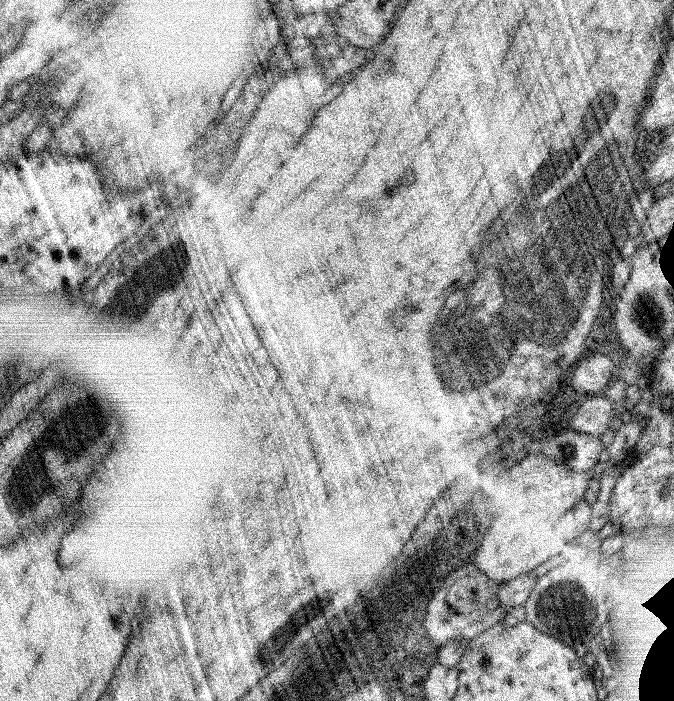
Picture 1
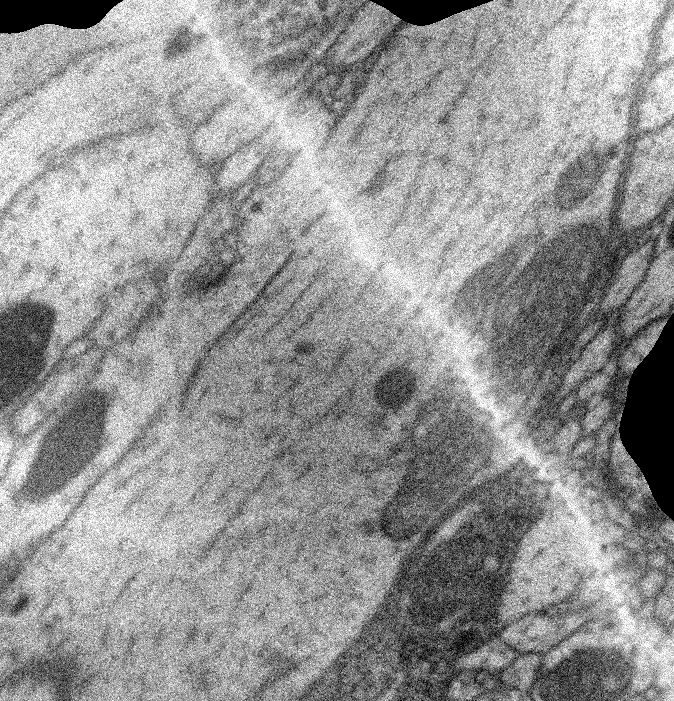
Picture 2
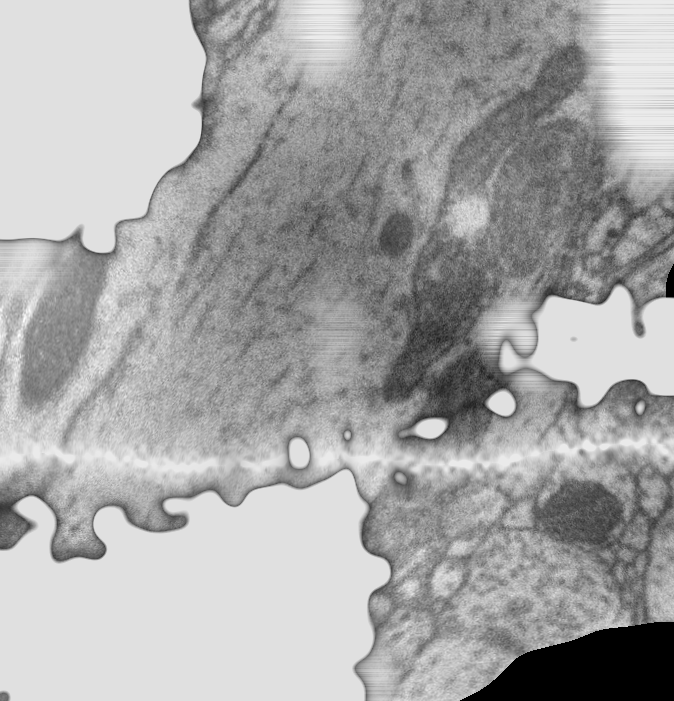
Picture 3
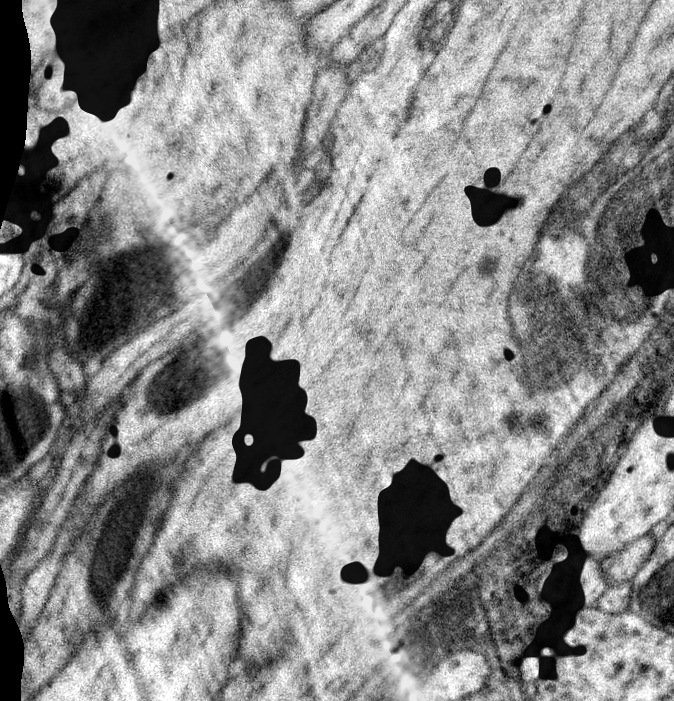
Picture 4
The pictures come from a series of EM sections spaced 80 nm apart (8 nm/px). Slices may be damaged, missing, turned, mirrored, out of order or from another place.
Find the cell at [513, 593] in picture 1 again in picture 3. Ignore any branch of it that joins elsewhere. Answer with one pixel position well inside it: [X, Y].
[524, 482]

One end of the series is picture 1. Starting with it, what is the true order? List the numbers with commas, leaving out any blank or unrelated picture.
1, 4, 3, 2

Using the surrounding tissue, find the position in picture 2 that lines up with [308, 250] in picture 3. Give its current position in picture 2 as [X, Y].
[302, 388]

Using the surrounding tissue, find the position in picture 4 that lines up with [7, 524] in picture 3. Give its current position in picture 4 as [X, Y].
[126, 558]

